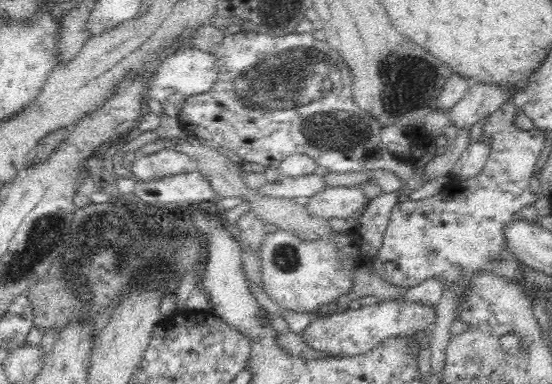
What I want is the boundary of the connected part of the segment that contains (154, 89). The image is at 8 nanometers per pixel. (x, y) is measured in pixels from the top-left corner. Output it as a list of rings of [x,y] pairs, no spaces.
[[[180,47],[168,55],[150,75],[147,97],[159,100],[168,116],[177,116],[183,100],[194,94],[208,92],[218,79],[217,58],[194,47]]]

